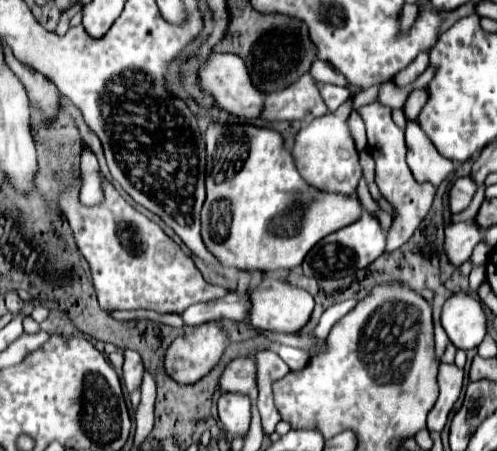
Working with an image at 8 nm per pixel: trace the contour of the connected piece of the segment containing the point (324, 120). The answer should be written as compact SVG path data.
M351 99L345 101L337 111L313 119L309 125L305 125L295 135L293 157L295 157L297 169L305 177L307 183L315 185L321 191L355 193L363 177L363 169L359 163L359 151L355 147L351 129L347 125L349 113L351 113Z

